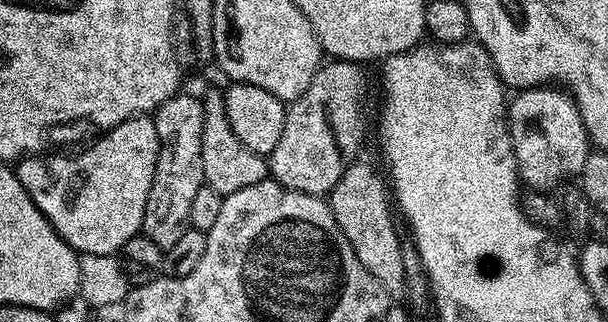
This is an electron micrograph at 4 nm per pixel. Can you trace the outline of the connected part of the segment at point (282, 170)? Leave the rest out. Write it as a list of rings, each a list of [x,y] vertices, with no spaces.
[[[330,61],[318,68],[316,77],[312,77],[312,85],[308,85],[308,89],[304,89],[304,93],[286,108],[284,133],[280,133],[276,149],[272,149],[268,156],[269,178],[293,191],[319,197],[329,196],[344,169],[359,158],[358,146],[362,143],[362,86],[366,83],[366,75],[362,71],[365,70],[359,64],[345,61]]]

